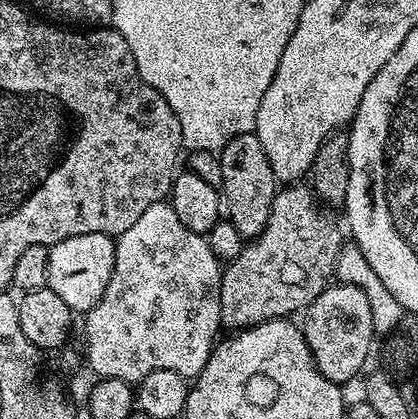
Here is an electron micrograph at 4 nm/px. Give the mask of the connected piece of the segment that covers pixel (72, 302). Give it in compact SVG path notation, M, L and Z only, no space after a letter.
M102 233L92 235L76 235L72 239L64 239L60 243L49 246L47 286L68 303L75 314L85 315L90 312L104 295L108 283L112 279L114 266L115 238L105 237Z

